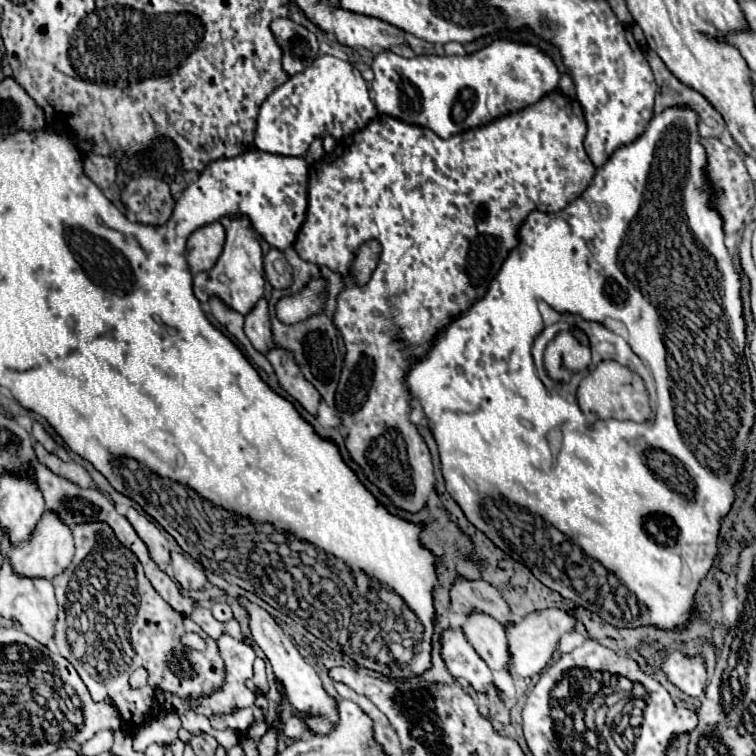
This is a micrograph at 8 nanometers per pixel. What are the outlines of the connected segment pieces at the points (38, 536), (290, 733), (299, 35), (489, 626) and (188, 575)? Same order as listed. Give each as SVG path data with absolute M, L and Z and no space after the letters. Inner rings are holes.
M47 510L43 514L41 522L37 524L35 532L31 534L29 542L23 542L23 544L11 548L9 562L11 562L11 568L15 570L15 574L23 574L23 578L51 578L53 580L55 576L63 574L63 570L67 570L73 554L75 554L75 544L73 544L71 528L65 526L57 518L57 514Z
M293 714L287 720L283 720L281 730L287 738L293 738L293 740L299 740L301 732L311 732L311 730L307 730L307 726L303 726L303 718L299 718L299 714Z
M275 18L271 30L283 50L283 70L289 76L305 70L317 58L317 38L305 26L299 26L289 18Z
M471 612L461 628L469 644L491 670L507 670L509 652L501 622L485 612Z
M177 552L171 554L171 570L173 570L175 582L179 582L181 590L185 590L185 592L201 590L201 586L207 584L205 574L199 568L195 568L189 560L185 560L181 554L177 554Z

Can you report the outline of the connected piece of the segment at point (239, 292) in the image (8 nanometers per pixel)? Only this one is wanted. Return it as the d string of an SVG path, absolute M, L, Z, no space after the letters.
M247 218L231 220L231 228L227 230L227 242L223 248L223 254L219 256L217 264L207 270L199 272L193 278L193 292L199 298L199 302L209 302L213 296L217 296L227 308L247 316L255 304L263 298L263 254L259 248L259 242L253 238L253 228L247 222Z

